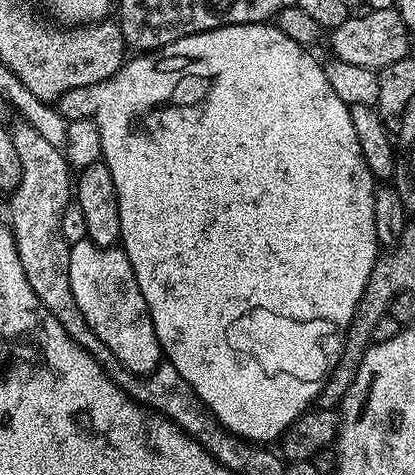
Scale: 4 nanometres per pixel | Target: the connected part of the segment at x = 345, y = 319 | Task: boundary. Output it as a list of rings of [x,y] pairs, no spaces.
[[[271,21],[225,25],[212,31],[186,35],[172,43],[164,43],[162,47],[154,51],[136,54],[134,56],[136,59],[128,58],[112,79],[106,79],[104,83],[94,83],[81,89],[69,89],[69,93],[65,93],[57,101],[57,110],[66,120],[91,119],[101,133],[102,162],[107,164],[109,173],[113,173],[113,185],[117,185],[117,201],[119,202],[119,216],[121,217],[121,233],[119,234],[121,246],[124,253],[129,257],[129,265],[133,265],[133,277],[137,277],[141,297],[145,297],[147,302],[147,308],[153,321],[153,329],[157,333],[160,352],[165,356],[166,362],[171,363],[173,369],[177,369],[177,373],[181,377],[185,377],[185,381],[189,381],[193,393],[197,393],[197,397],[203,402],[204,407],[214,413],[215,420],[236,439],[244,440],[252,445],[271,445],[282,439],[284,433],[295,424],[297,417],[304,415],[316,402],[324,380],[335,370],[339,354],[343,351],[343,341],[347,337],[347,328],[351,326],[353,313],[357,309],[357,301],[361,301],[361,293],[365,293],[369,273],[375,268],[375,260],[381,254],[381,246],[377,239],[373,219],[377,180],[371,174],[369,165],[365,165],[365,157],[361,157],[361,145],[357,141],[357,132],[353,130],[351,108],[348,103],[341,101],[341,97],[337,97],[324,64],[319,64],[307,51],[310,50],[304,44],[293,41],[293,37],[285,37],[285,33],[281,33],[281,29]]]

